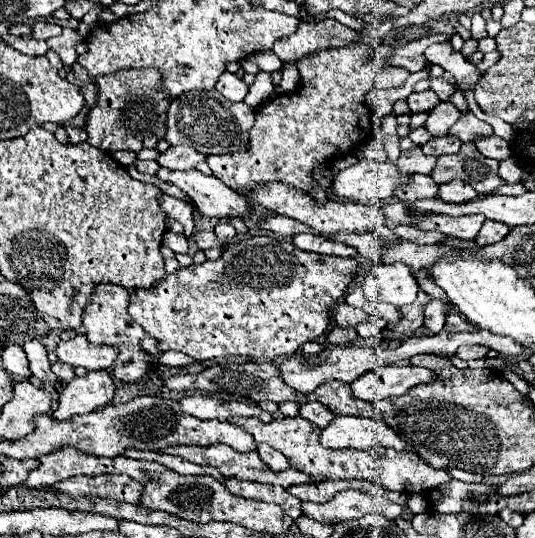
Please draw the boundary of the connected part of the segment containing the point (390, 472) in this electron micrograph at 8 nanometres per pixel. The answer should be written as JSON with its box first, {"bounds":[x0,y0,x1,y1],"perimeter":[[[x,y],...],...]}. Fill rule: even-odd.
{"bounds":[234,417,450,493],"perimeter":[[[234,417],[234,425],[244,427],[256,441],[268,443],[270,447],[282,451],[290,463],[290,467],[310,475],[314,481],[328,481],[328,479],[366,479],[370,483],[382,485],[390,491],[400,493],[422,493],[426,489],[434,489],[436,485],[444,485],[450,481],[450,475],[444,469],[430,467],[424,459],[410,451],[396,451],[386,447],[372,447],[372,449],[326,449],[320,445],[320,429],[302,417],[278,417],[272,423],[262,423],[254,417]]]}

